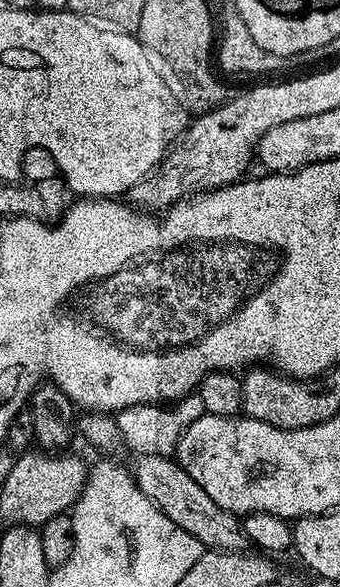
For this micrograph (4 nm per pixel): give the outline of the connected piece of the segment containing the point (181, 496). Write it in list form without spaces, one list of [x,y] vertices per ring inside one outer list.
[[[137,455],[131,463],[131,474],[137,487],[179,529],[191,533],[206,549],[244,552],[247,547],[242,520],[227,509],[219,509],[215,501],[199,486],[199,481],[183,469],[176,458],[167,455]]]

